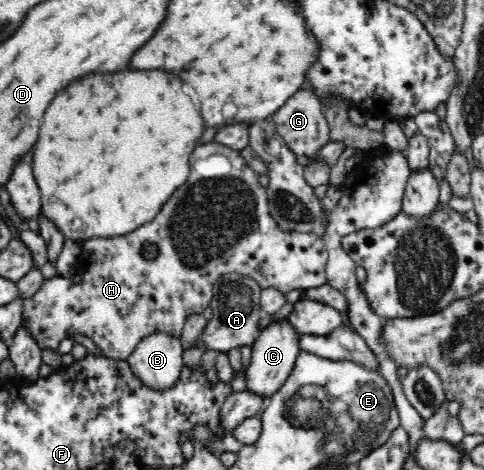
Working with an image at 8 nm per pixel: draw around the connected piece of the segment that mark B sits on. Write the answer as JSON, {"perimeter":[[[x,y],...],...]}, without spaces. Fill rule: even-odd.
{"perimeter":[[[151,334],[127,359],[131,373],[157,393],[172,389],[179,380],[183,365],[183,344],[179,337]]]}

